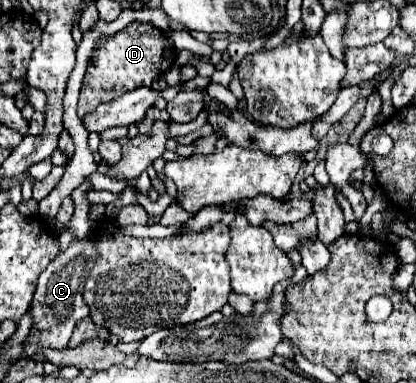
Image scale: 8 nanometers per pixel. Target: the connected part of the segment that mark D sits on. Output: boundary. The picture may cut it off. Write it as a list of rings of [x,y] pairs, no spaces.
[[[133,21],[123,31],[101,39],[93,51],[93,61],[87,67],[79,93],[79,117],[93,111],[97,105],[119,99],[123,93],[137,87],[149,87],[161,73],[167,73],[175,63],[177,49],[171,39],[151,23]]]

